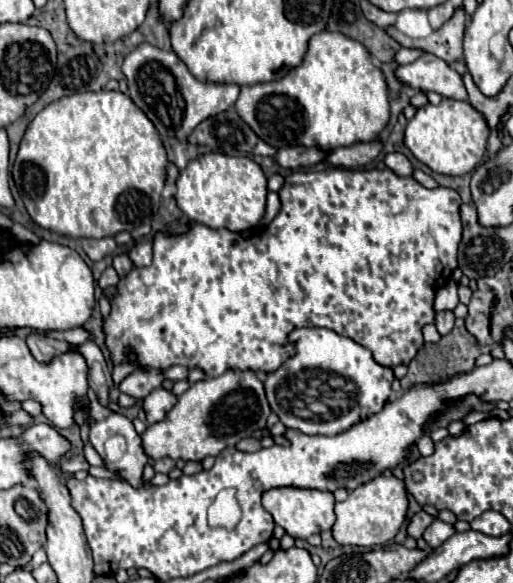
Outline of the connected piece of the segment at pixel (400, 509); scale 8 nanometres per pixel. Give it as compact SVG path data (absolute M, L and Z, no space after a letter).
M381 474L367 484L351 490L347 500L335 502L335 524L331 528L333 538L339 544L353 544L353 546L379 546L395 538L397 530L405 522L407 514L407 490L403 480Z

